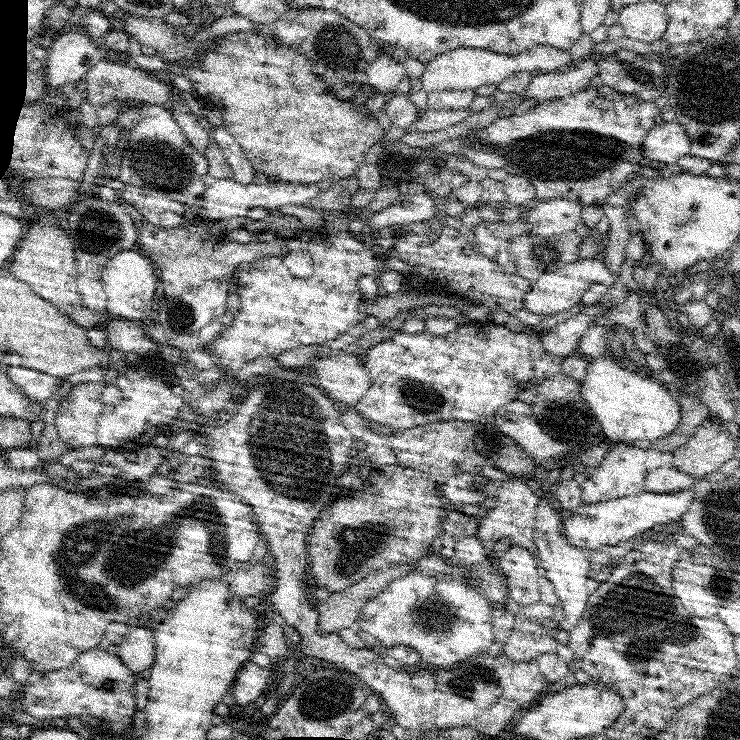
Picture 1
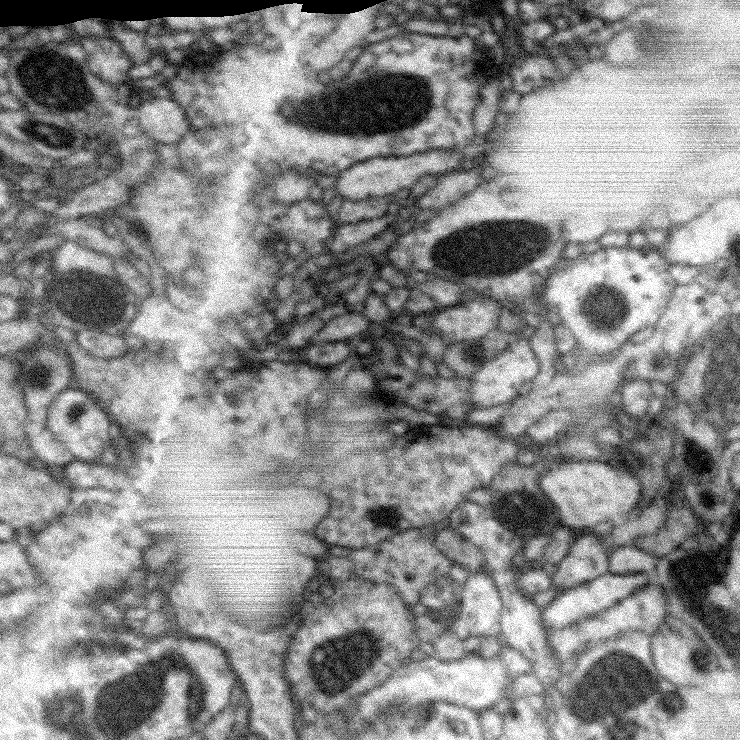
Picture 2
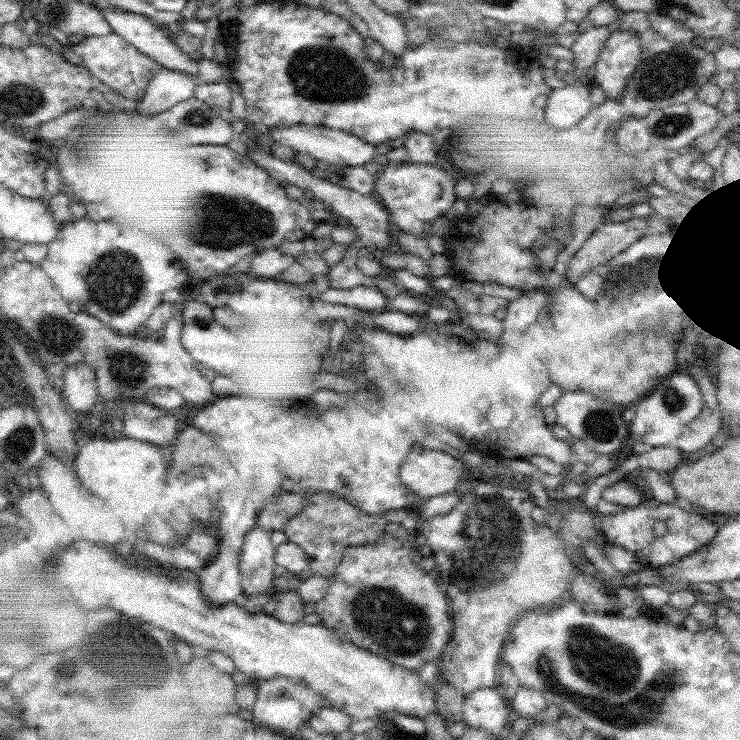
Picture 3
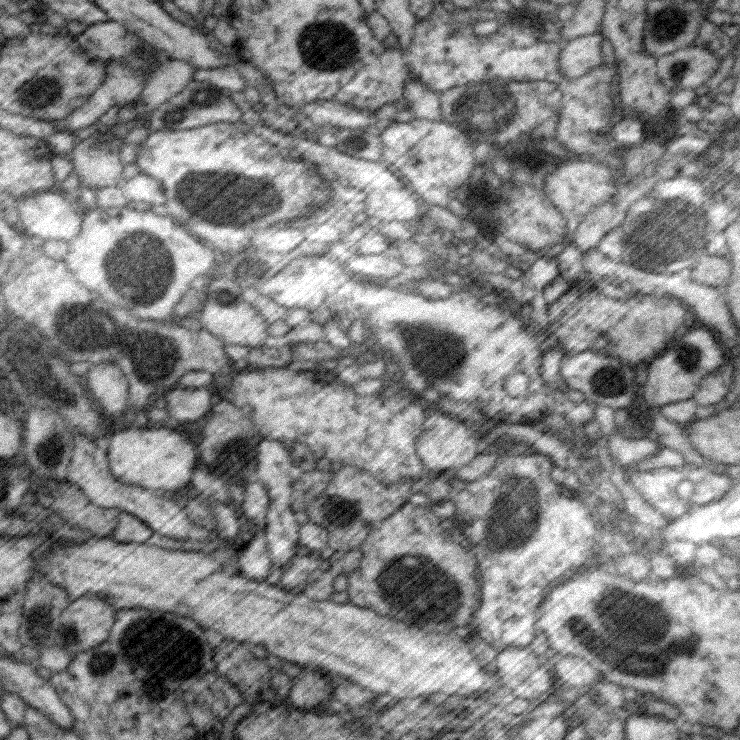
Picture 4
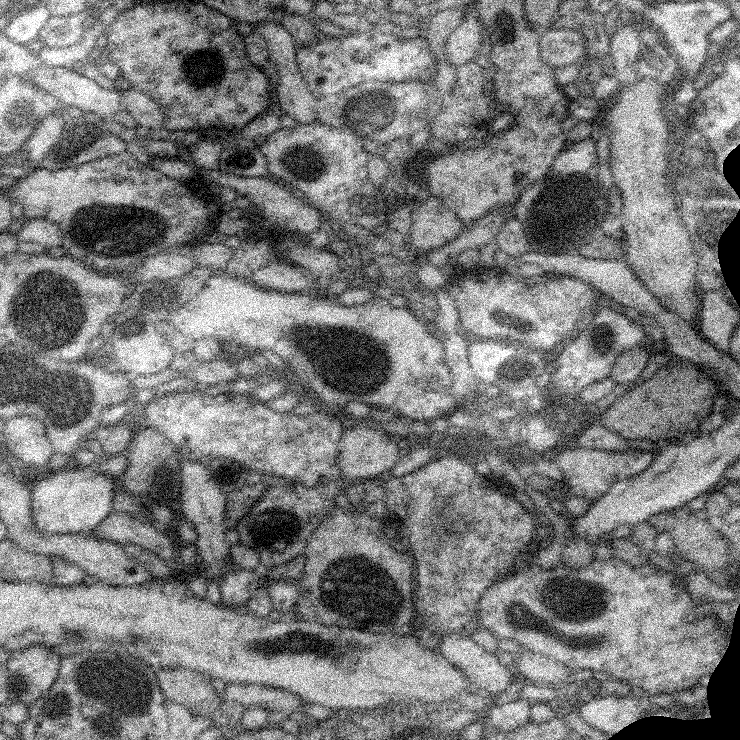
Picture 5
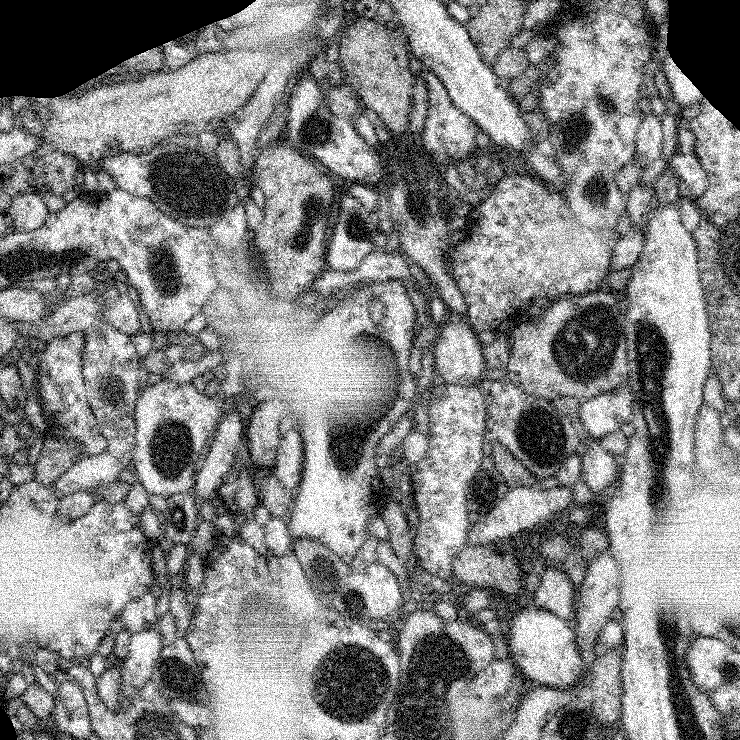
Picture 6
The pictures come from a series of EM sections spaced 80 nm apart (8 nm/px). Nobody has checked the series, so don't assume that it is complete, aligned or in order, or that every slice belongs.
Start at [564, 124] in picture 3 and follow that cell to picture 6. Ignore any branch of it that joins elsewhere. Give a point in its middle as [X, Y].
[26, 305]

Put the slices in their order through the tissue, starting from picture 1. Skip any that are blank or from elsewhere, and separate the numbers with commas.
1, 2, 3, 4, 5, 6

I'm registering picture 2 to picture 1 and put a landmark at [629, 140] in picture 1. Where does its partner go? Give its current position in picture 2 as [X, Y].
[541, 227]

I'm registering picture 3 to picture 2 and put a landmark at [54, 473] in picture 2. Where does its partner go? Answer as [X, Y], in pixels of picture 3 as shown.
[692, 457]

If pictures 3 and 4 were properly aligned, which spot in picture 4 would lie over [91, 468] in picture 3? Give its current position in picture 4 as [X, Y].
[128, 455]

